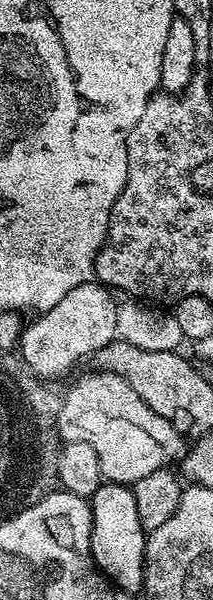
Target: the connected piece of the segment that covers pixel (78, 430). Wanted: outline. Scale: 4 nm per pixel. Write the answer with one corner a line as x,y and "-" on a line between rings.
92,372
79,378
69,394
64,394
55,416
58,438
62,442
91,443
99,457
102,478
115,485
131,487
143,475
172,466
183,453
181,433
163,415
155,415
122,377

